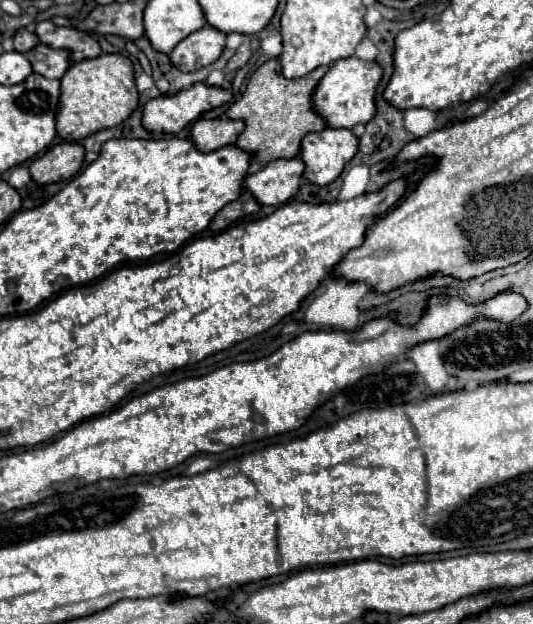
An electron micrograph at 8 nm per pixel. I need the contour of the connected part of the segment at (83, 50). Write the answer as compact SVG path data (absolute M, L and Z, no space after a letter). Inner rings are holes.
M38 22L36 36L40 38L42 44L48 44L52 48L70 48L74 62L80 62L86 58L96 58L102 54L98 40L92 34L82 32L74 26L60 28L52 22Z

